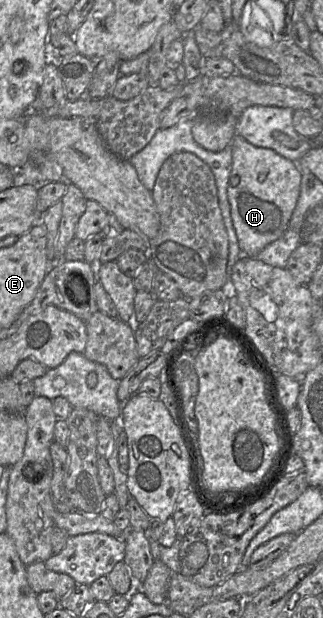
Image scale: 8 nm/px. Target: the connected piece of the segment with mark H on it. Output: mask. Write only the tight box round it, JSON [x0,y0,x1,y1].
[227,133,302,257]

